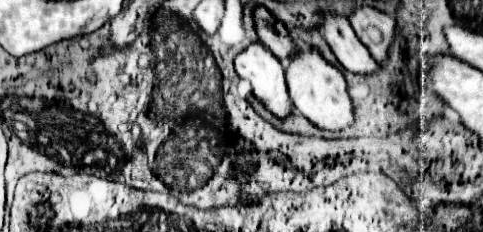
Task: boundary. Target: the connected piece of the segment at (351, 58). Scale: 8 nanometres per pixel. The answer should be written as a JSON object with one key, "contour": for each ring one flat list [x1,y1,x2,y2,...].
{"contour":[[326,17,324,19,324,37,326,37,326,43,330,45,332,53,336,55,336,59,340,61,340,65,346,71,350,71,354,75,362,75,362,77,378,73,380,65,374,61,374,57,370,55,366,45,362,45,362,41,358,41,348,19]]}

